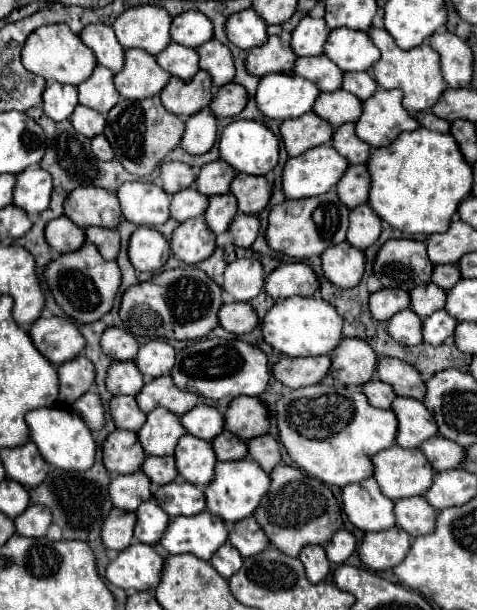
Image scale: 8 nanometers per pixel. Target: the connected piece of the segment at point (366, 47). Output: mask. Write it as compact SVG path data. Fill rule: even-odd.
M335 28L329 34L325 54L343 72L369 70L381 56L379 48L375 48L367 32L359 32L351 28Z

